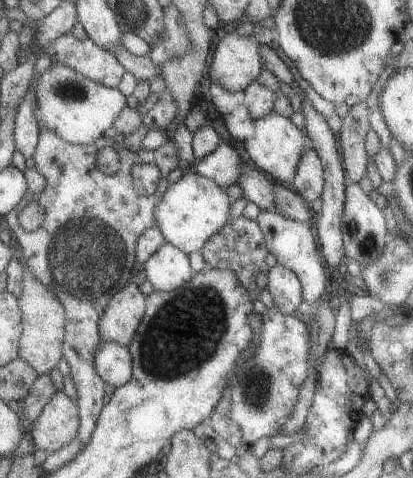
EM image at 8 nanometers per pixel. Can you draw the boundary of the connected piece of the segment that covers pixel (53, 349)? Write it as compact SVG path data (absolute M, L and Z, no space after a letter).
M29 267L23 281L23 291L19 295L20 307L23 317L24 330L20 339L19 358L25 359L39 375L49 374L59 365L64 357L65 327L68 324L68 314L59 297L45 285L41 279L37 279Z

